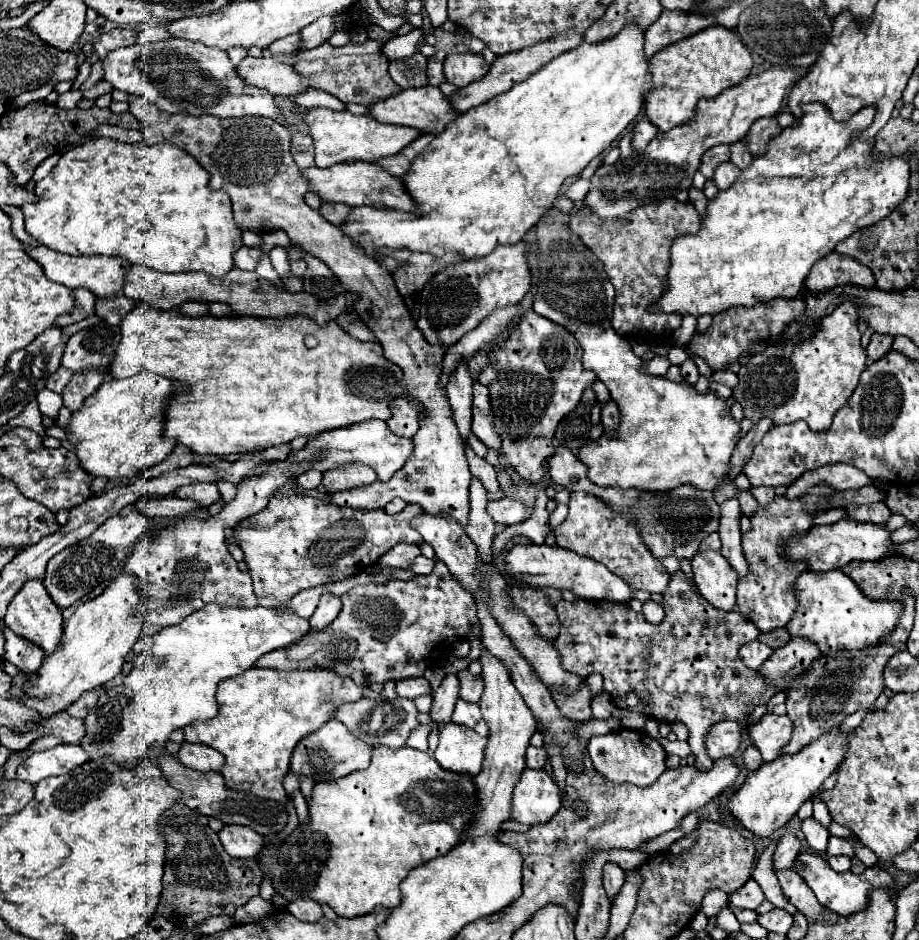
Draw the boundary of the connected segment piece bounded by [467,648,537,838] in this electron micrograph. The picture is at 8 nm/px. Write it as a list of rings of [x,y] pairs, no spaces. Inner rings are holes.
[[[483,648],[479,662],[483,666],[481,678],[485,682],[479,706],[489,726],[489,744],[485,748],[483,770],[475,776],[475,782],[479,784],[479,796],[483,796],[483,800],[479,800],[479,808],[483,808],[483,814],[479,812],[479,820],[475,820],[475,828],[471,828],[467,838],[499,832],[499,824],[509,818],[507,812],[511,810],[511,788],[515,786],[515,780],[519,780],[519,772],[525,768],[525,750],[531,736],[537,732],[535,718],[531,716],[531,710],[517,692],[511,680],[511,672],[503,664],[503,660]]]

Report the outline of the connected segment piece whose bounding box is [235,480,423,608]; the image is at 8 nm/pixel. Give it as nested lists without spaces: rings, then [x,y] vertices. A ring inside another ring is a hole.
[[[291,480],[287,488],[279,488],[279,494],[275,494],[275,500],[267,504],[267,508],[255,516],[249,516],[243,520],[243,524],[235,526],[237,542],[239,548],[245,554],[245,564],[249,566],[249,574],[253,578],[257,602],[261,606],[271,606],[279,608],[281,604],[287,604],[295,594],[299,594],[305,588],[313,588],[317,584],[325,582],[339,582],[345,580],[347,576],[355,576],[387,554],[397,542],[407,542],[407,544],[421,544],[423,538],[417,530],[413,530],[411,520],[423,514],[423,508],[419,504],[407,504],[405,510],[399,514],[389,516],[385,510],[355,510],[349,506],[333,506],[333,504],[323,504],[323,500],[315,496],[301,496],[295,494],[297,482]]]

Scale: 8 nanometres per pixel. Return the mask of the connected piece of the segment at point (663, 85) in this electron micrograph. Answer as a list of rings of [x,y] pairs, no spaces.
[[[711,26],[703,32],[679,40],[651,58],[655,88],[647,94],[645,114],[659,132],[687,124],[695,116],[701,98],[715,98],[725,88],[737,86],[751,72],[753,60],[747,46],[725,26]]]

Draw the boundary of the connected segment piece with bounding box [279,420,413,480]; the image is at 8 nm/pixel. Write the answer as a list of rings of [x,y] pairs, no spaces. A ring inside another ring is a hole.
[[[365,420],[363,424],[355,424],[355,428],[339,428],[335,432],[323,432],[323,436],[309,440],[307,446],[303,450],[299,450],[297,454],[289,454],[287,462],[281,462],[279,466],[283,468],[283,464],[289,464],[291,460],[307,460],[307,456],[311,456],[311,452],[315,452],[315,448],[327,450],[327,456],[323,460],[319,460],[319,464],[315,464],[315,468],[321,472],[325,472],[329,468],[337,468],[343,462],[363,462],[363,464],[369,464],[377,472],[379,480],[389,480],[411,458],[413,440],[393,434],[387,428],[387,424],[381,420]]]

